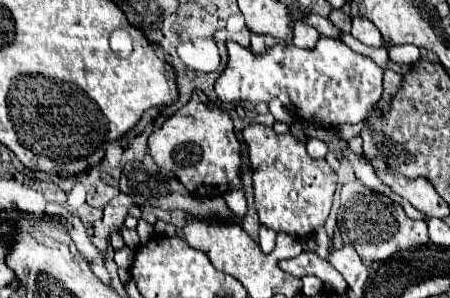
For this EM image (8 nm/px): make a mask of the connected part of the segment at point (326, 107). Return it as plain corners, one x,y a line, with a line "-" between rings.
320,37
314,49
276,43
264,53
254,53
236,41
226,41
226,49
226,69
214,83
214,91
222,103
270,103
278,97
292,115
318,127
336,129
344,123
364,121
382,97
384,71
340,39

